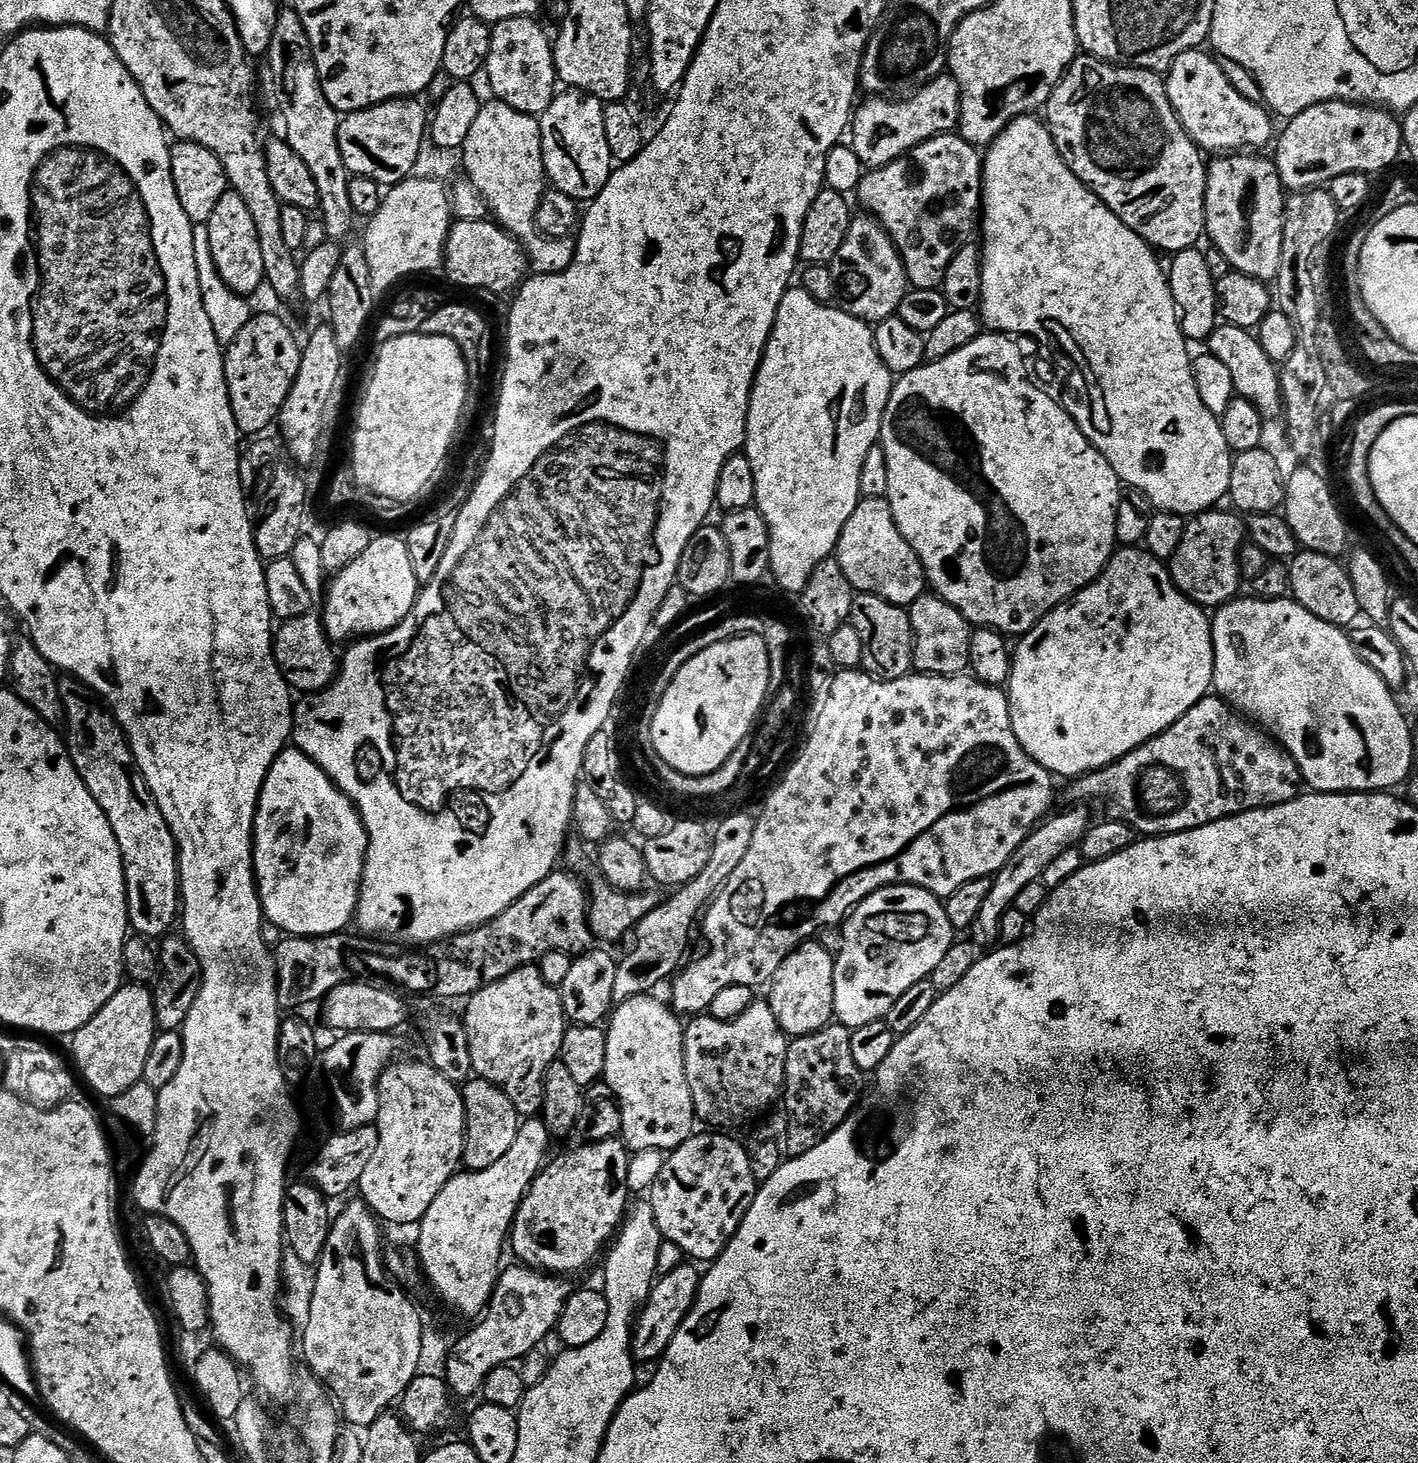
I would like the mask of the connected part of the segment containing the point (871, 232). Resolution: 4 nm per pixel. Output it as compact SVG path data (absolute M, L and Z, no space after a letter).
M860 214L853 219L846 242L842 242L842 250L838 250L830 267L836 279L838 300L844 311L859 320L867 320L873 326L897 315L902 298L910 291L908 275L896 243L871 214Z

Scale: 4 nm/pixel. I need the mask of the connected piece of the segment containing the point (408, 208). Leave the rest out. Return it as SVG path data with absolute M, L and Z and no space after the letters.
M409 178L391 185L381 199L380 211L367 221L368 229L362 240L374 292L390 291L403 276L432 272L435 268L437 271L443 265L444 247L453 223L452 202L445 181Z

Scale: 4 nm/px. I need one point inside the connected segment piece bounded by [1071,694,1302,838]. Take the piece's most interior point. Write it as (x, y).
(1232, 766)

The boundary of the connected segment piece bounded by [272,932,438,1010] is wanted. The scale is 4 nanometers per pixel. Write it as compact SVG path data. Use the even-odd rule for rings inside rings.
M351 932L317 937L285 937L273 949L273 964L277 979L286 978L286 986L279 987L279 996L285 1007L296 1010L300 1005L323 1001L330 991L346 982L355 981L356 972L365 969L398 980L410 992L435 991L438 980L437 964L427 953L388 956L388 947L379 939Z

